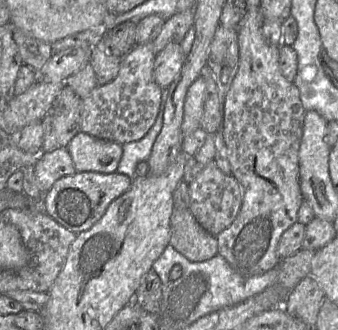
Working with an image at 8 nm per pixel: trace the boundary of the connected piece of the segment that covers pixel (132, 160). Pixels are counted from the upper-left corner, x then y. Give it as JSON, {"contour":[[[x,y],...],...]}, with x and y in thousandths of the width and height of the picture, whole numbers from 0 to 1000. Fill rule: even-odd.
{"contour":[[[497,270],[479,273],[476,315],[462,364],[426,415],[405,427],[361,436],[364,467],[343,521],[385,539],[402,536],[402,506],[414,491],[438,491],[453,439],[482,382],[482,348],[494,309]]]}

